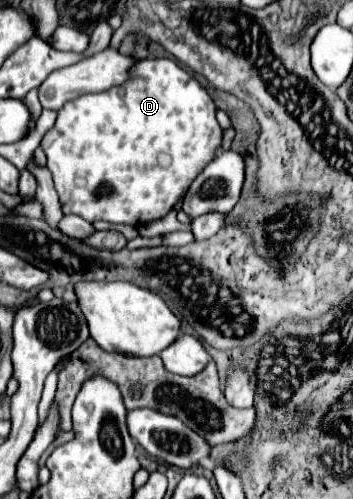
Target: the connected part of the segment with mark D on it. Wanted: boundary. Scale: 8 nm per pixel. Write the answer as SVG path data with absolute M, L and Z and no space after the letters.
M156 58L156 60L140 60L134 70L132 70L132 80L128 80L128 84L110 88L106 92L100 94L84 94L68 104L64 104L64 108L58 110L58 118L56 124L44 134L42 138L42 150L48 158L48 170L54 176L56 182L56 192L60 196L60 204L64 214L78 214L88 222L96 222L96 220L106 220L112 224L130 224L130 226L144 226L150 224L154 220L160 220L164 216L168 216L174 206L178 202L184 200L186 190L190 188L192 180L200 174L200 170L204 166L208 166L216 156L218 156L218 148L222 144L222 128L216 120L216 106L210 98L210 94L204 88L198 88L198 80L194 80L186 70L182 70L180 66L172 64L172 60L168 58Z

